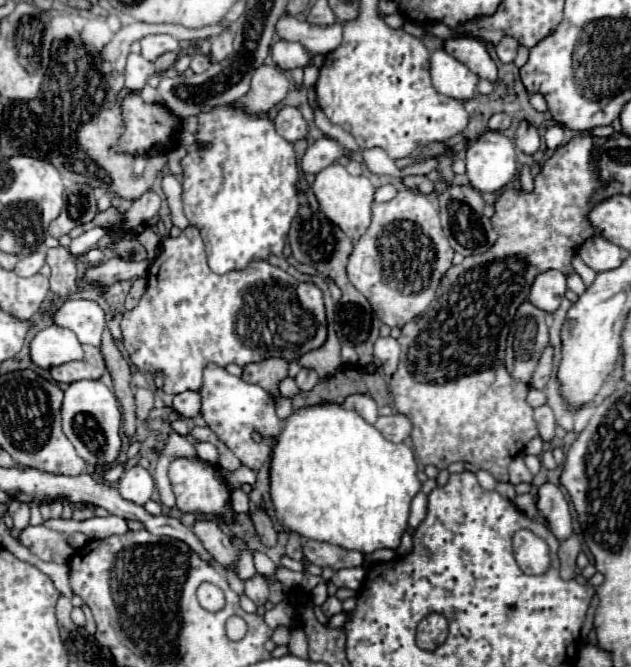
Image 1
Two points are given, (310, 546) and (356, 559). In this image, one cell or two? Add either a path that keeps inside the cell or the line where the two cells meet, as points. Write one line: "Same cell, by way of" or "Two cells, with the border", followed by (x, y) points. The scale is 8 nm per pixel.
Same cell, by way of (332, 553)

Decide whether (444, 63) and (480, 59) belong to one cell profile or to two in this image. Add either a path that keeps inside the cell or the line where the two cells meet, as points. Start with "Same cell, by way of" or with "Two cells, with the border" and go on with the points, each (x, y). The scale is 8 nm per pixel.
Two cells, with the border (443, 48), (445, 51), (449, 51), (451, 55), (454, 55), (454, 58), (465, 64), (481, 79)

